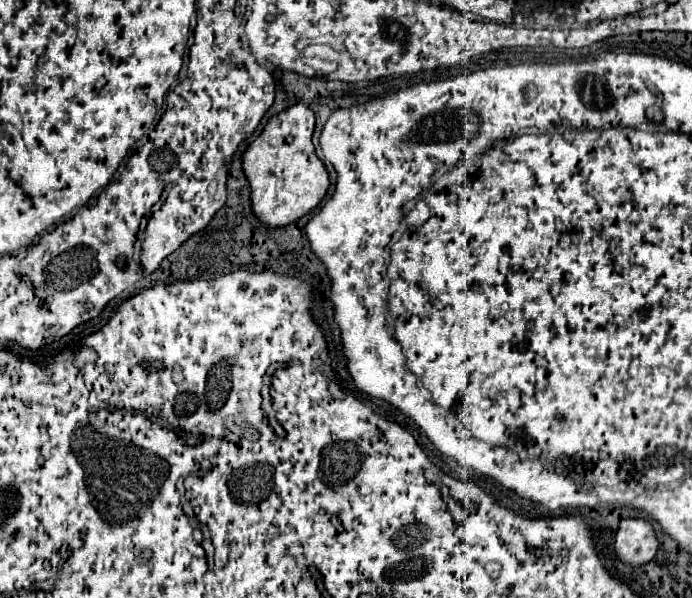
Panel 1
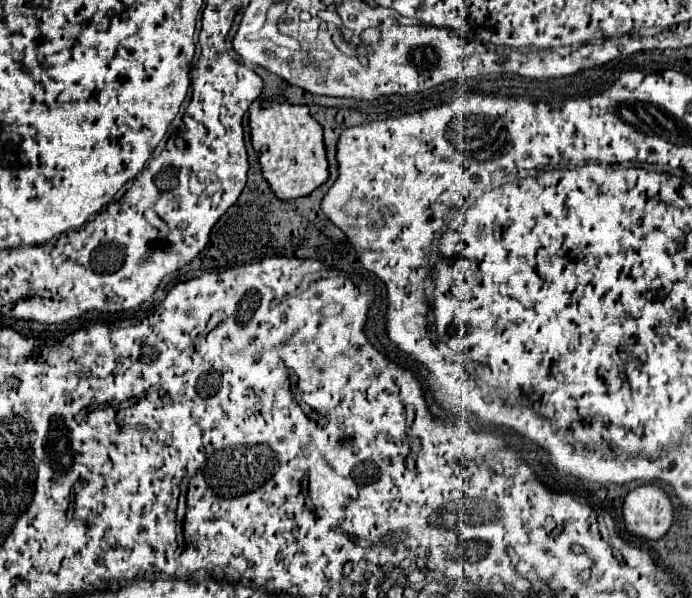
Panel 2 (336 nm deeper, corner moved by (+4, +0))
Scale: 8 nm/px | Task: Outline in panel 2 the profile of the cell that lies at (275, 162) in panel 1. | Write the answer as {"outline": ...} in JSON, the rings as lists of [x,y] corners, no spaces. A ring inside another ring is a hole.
{"outline":[[[272,104],[248,114],[250,138],[260,156],[262,174],[280,200],[294,200],[310,194],[328,180],[328,160],[322,140],[322,126],[310,116],[308,106]]]}

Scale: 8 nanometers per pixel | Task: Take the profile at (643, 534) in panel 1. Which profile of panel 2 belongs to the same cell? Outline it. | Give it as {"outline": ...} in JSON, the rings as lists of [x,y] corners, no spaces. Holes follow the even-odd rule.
{"outline":[[[644,484],[624,498],[624,522],[630,532],[650,540],[662,538],[674,520],[674,506],[666,490]]]}

